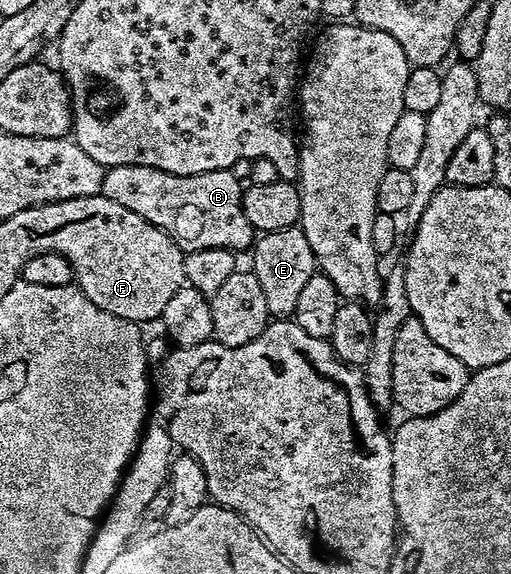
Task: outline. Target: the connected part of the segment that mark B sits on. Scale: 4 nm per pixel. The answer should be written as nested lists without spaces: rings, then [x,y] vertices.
[[[125,164],[115,169],[110,180],[110,192],[115,203],[121,204],[123,208],[134,214],[145,216],[147,220],[153,220],[159,228],[163,228],[166,235],[172,238],[176,251],[181,257],[214,252],[223,256],[229,265],[244,266],[255,257],[262,233],[246,203],[250,185],[244,179],[243,171],[236,169],[235,172],[234,169],[235,167],[229,166],[205,172],[171,172],[153,164],[146,166]]]

